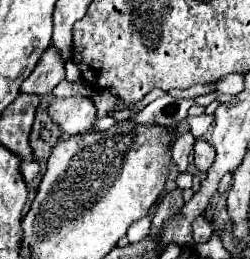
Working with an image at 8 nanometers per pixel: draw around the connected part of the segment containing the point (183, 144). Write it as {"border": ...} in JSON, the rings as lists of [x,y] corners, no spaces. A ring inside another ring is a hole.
{"border":[[[183,133],[183,135],[177,137],[177,141],[173,145],[173,161],[175,161],[179,173],[187,171],[187,167],[189,167],[189,155],[193,151],[193,145],[195,145],[195,139],[193,139],[191,133]]]}

